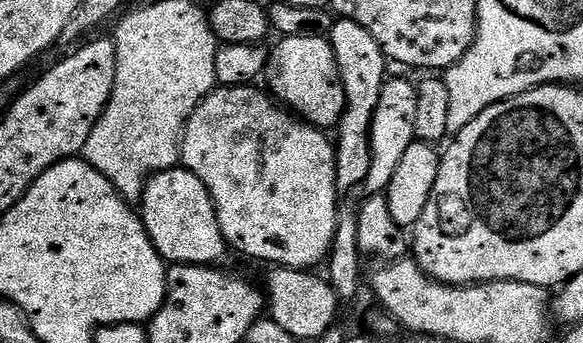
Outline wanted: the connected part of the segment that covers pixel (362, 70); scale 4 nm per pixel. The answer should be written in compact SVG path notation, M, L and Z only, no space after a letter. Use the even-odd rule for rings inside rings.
M338 18L328 33L329 44L333 47L335 61L339 65L341 84L345 90L345 108L338 121L335 134L337 153L337 189L342 196L349 195L356 187L365 187L365 179L371 167L371 145L369 134L373 128L375 105L379 105L379 93L387 78L385 54L379 49L379 41L355 25L355 21Z

